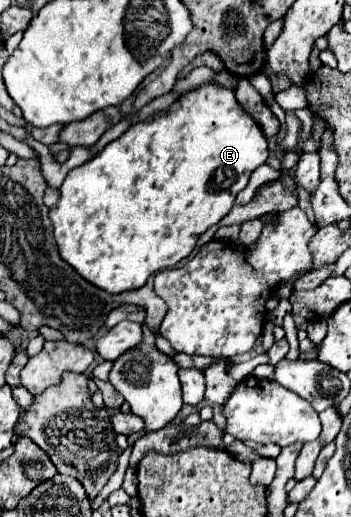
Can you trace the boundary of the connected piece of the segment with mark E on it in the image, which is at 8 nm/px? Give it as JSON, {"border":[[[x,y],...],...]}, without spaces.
{"border":[[[214,84],[192,90],[154,120],[130,126],[98,156],[68,172],[58,188],[60,200],[50,210],[58,252],[84,280],[110,294],[142,288],[150,274],[176,266],[190,256],[200,234],[230,212],[236,194],[246,188],[250,174],[266,158],[266,136],[236,102],[234,90]]]}

